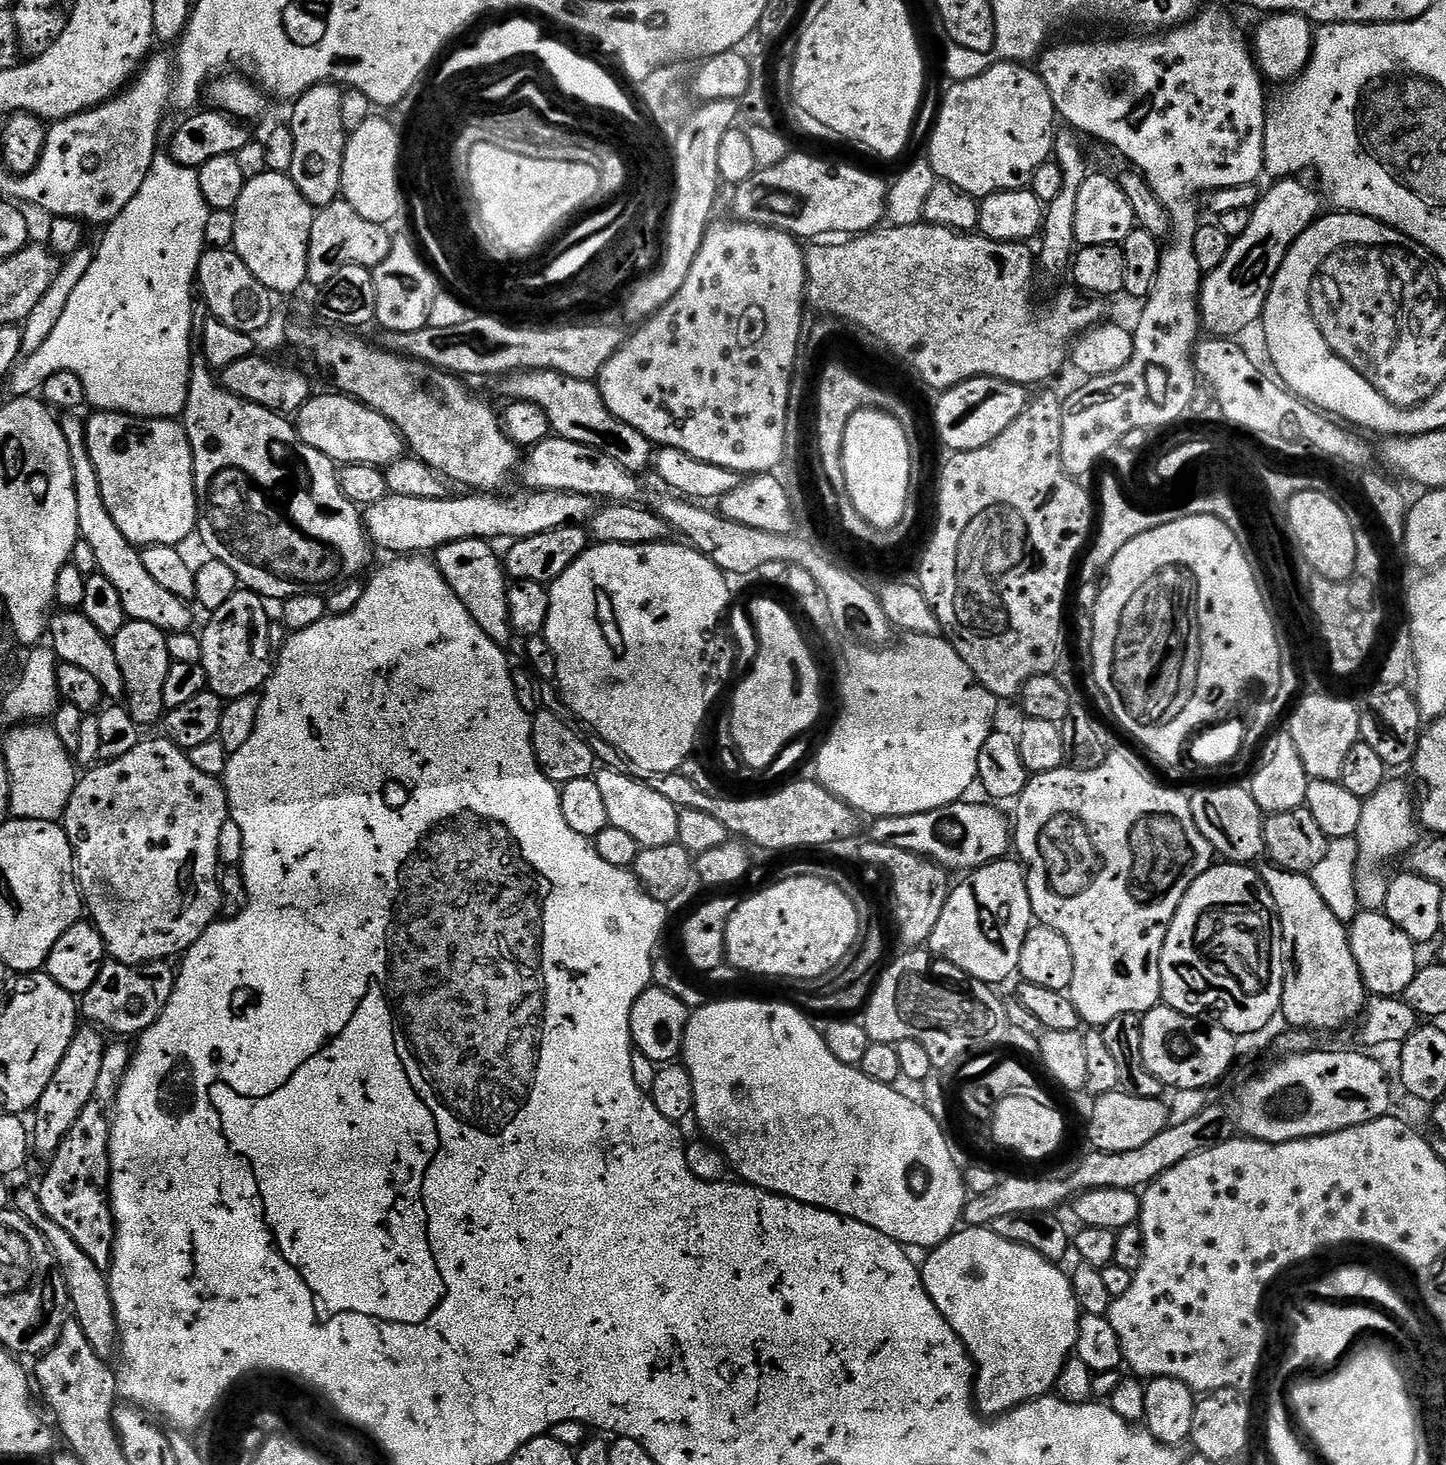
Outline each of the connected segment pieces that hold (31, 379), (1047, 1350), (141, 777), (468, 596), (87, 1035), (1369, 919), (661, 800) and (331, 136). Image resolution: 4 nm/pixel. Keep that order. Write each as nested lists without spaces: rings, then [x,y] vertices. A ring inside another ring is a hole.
[[[157,154],[152,159],[152,165],[148,171],[146,182],[142,182],[138,194],[130,198],[126,210],[118,214],[112,223],[103,229],[104,237],[100,240],[100,249],[95,249],[90,270],[86,270],[86,278],[78,282],[74,294],[70,294],[70,302],[66,302],[66,311],[62,318],[58,318],[58,326],[54,326],[50,338],[34,354],[24,356],[10,373],[11,395],[16,398],[28,398],[39,393],[43,389],[46,378],[50,374],[69,372],[78,374],[82,378],[84,387],[84,399],[93,409],[102,412],[124,412],[128,416],[139,416],[141,420],[170,420],[184,415],[186,398],[188,397],[188,383],[190,382],[190,370],[192,369],[192,353],[194,351],[194,328],[192,332],[192,292],[194,296],[194,281],[196,271],[200,265],[202,254],[206,250],[204,239],[206,238],[206,218],[209,214],[209,206],[206,198],[202,198],[202,186],[198,186],[198,171],[187,168],[178,162],[174,162],[167,154]]]
[[[961,1227],[952,1233],[949,1240],[939,1244],[937,1248],[931,1249],[925,1256],[928,1257],[925,1258],[924,1264],[922,1260],[922,1275],[926,1290],[930,1294],[934,1306],[938,1306],[942,1318],[946,1318],[946,1322],[950,1322],[950,1326],[956,1331],[958,1338],[964,1344],[964,1349],[968,1351],[972,1358],[974,1365],[974,1407],[976,1411],[985,1418],[995,1418],[1003,1416],[1006,1412],[1013,1412],[1018,1406],[1028,1404],[1031,1400],[1036,1400],[1040,1396],[1049,1395],[1055,1389],[1058,1374],[1062,1374],[1062,1366],[1068,1361],[1068,1357],[1075,1353],[1076,1343],[1078,1342],[1078,1322],[1082,1315],[1082,1309],[1075,1291],[1072,1289],[1069,1273],[1064,1273],[1060,1269],[1063,1267],[1059,1263],[1042,1258],[1042,1254],[1034,1254],[1034,1250],[1030,1250],[1026,1246],[1018,1246],[1018,1242],[1006,1242],[1006,1238],[994,1234],[991,1227]]]
[[[161,738],[161,740],[141,739],[130,754],[122,754],[122,758],[100,762],[91,770],[79,777],[76,789],[72,791],[72,797],[67,810],[62,817],[62,827],[72,843],[72,852],[76,856],[78,869],[78,883],[82,893],[82,904],[90,915],[91,923],[102,934],[107,955],[120,964],[155,964],[168,962],[175,958],[183,957],[198,938],[221,915],[220,912],[220,880],[216,875],[222,871],[222,865],[218,858],[218,837],[222,826],[230,818],[228,811],[228,794],[224,791],[224,785],[217,777],[202,774],[202,770],[194,770],[190,766],[190,758],[187,751],[180,748],[174,741]]]
[[[463,540],[450,542],[436,549],[434,563],[437,570],[446,578],[450,590],[470,610],[470,618],[493,640],[495,644],[508,646],[514,640],[508,605],[509,577],[506,575],[501,557],[491,543],[486,540]]]
[[[95,1026],[77,1027],[74,1038],[70,1042],[70,1050],[66,1050],[62,1062],[58,1062],[58,1070],[54,1070],[54,1078],[50,1078],[50,1086],[46,1086],[46,1090],[42,1090],[42,1098],[36,1103],[34,1109],[36,1121],[31,1121],[30,1124],[30,1144],[35,1155],[37,1152],[38,1155],[44,1156],[43,1158],[52,1157],[66,1138],[66,1134],[70,1134],[74,1122],[78,1122],[78,1114],[82,1114],[86,1102],[90,1102],[90,1098],[94,1094],[94,1086],[98,1086],[98,1074],[102,1070],[105,1047],[106,1036],[101,1029]]]
[[[1383,911],[1359,913],[1353,924],[1350,924],[1348,941],[1354,954],[1354,962],[1358,962],[1358,970],[1364,979],[1365,989],[1372,996],[1403,997],[1406,986],[1414,982],[1414,974],[1418,967],[1416,961],[1417,941],[1410,939]]]
[[[603,768],[595,773],[594,778],[598,782],[598,790],[606,805],[609,825],[630,834],[630,838],[634,838],[634,842],[638,842],[641,849],[677,843],[680,809],[669,799],[652,790],[643,779],[635,780],[624,772]]]
[[[331,82],[315,84],[297,96],[292,108],[290,127],[294,134],[294,166],[290,173],[294,186],[310,202],[313,209],[325,208],[341,195],[342,158],[348,136],[342,126],[344,92]]]

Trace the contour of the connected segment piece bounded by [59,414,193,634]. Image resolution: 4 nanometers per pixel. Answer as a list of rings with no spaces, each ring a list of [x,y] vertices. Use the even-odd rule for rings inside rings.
[[[72,414],[59,417],[60,429],[66,438],[66,446],[70,450],[70,462],[74,470],[74,494],[78,498],[78,530],[80,539],[94,550],[94,562],[99,575],[110,578],[111,584],[118,589],[122,597],[122,610],[128,620],[150,622],[150,626],[158,626],[166,633],[186,632],[193,626],[192,612],[185,601],[174,598],[170,590],[158,586],[154,578],[150,578],[146,566],[142,566],[142,558],[137,545],[131,544],[122,530],[110,518],[110,510],[106,510],[106,502],[102,502],[102,486],[98,482],[98,470],[94,470],[94,462],[90,458],[90,450],[84,433],[85,425],[76,421]]]

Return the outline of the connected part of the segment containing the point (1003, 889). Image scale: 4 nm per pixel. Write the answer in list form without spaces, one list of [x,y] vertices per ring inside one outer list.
[[[1005,858],[983,864],[965,876],[968,877],[957,888],[955,885],[949,891],[942,918],[938,918],[926,948],[933,956],[958,966],[973,980],[997,986],[1019,973],[1022,942],[1026,942],[1026,934],[1034,927],[1026,869],[1019,859]]]

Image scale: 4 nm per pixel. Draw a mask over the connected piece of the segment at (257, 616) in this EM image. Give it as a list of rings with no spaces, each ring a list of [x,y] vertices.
[[[237,590],[211,613],[212,616],[199,633],[202,654],[200,664],[208,679],[207,691],[213,692],[221,700],[237,700],[243,696],[259,693],[272,674],[274,651],[267,634],[270,616],[264,609],[265,597],[256,592]]]

